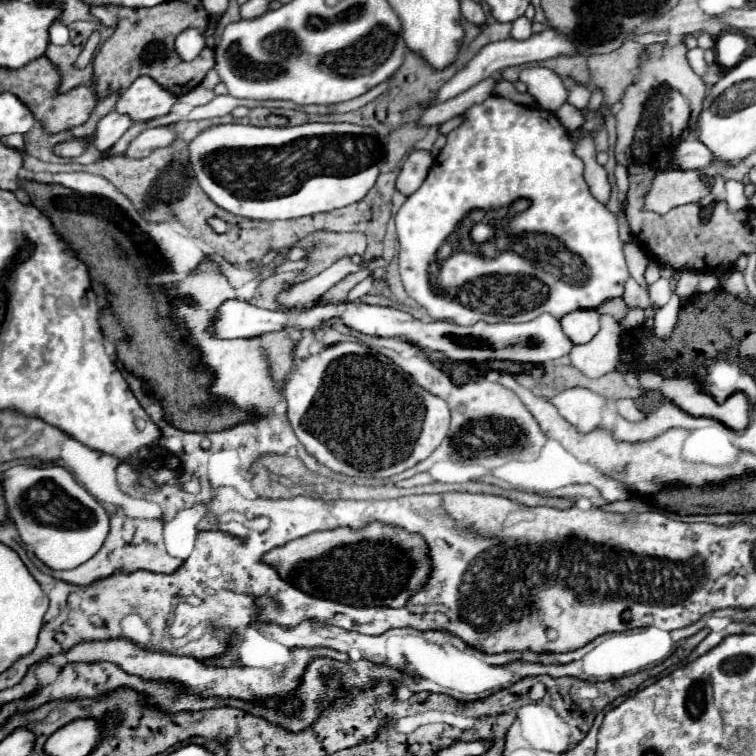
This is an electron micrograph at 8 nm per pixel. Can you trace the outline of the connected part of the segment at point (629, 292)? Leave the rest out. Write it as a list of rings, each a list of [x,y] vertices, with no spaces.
[[[630,278],[626,282],[626,292],[624,292],[624,302],[628,304],[628,308],[642,308],[642,310],[648,310],[648,308],[654,308],[654,302],[650,300],[650,294],[646,288],[640,288],[636,284],[634,278]]]

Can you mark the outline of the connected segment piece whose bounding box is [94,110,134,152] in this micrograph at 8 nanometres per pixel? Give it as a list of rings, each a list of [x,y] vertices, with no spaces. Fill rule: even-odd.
[[[112,110],[110,114],[106,114],[96,128],[96,138],[94,138],[94,146],[98,150],[108,150],[112,148],[120,136],[134,124],[134,120],[128,114],[120,114],[116,110]]]

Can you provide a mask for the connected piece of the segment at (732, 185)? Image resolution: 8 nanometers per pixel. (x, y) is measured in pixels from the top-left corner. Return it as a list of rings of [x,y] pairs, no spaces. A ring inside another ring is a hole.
[[[736,180],[726,182],[726,202],[730,210],[742,210],[748,208],[748,198],[744,196],[744,184]]]

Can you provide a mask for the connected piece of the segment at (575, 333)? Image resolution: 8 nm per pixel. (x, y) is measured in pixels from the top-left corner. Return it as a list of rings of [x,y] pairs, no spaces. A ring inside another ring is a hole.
[[[576,310],[564,316],[560,324],[574,344],[586,344],[600,330],[600,314],[596,310]]]

